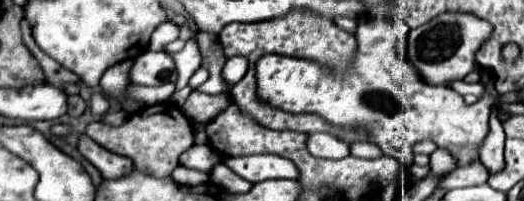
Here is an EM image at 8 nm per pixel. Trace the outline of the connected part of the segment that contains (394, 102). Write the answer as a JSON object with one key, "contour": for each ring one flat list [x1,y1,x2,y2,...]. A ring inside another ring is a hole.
{"contour":[[360,18,354,66,342,76,328,74,310,60,264,54,256,62,258,96,286,112,316,112,330,124,364,128,370,132,370,140,380,146,386,156,396,158,404,166,412,164,412,146,422,140,432,140,438,148,446,148,458,166,476,162,478,150,490,132,490,106,496,102,490,96,484,96,476,104,466,106,462,96,448,86,424,84,414,66,406,60,404,52,398,48,406,34,408,26,402,20,386,22]]}

